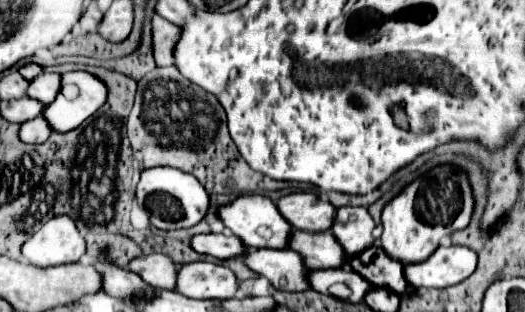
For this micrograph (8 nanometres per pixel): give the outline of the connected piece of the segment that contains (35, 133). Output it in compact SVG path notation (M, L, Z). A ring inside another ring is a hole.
M34 118L34 120L26 120L24 124L20 124L20 130L18 130L18 138L22 142L32 142L32 144L42 144L48 140L48 136L52 134L52 130L48 130L48 124L44 124L44 120Z

